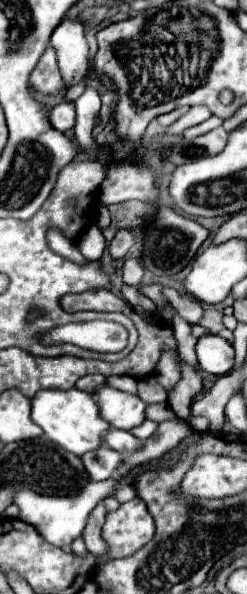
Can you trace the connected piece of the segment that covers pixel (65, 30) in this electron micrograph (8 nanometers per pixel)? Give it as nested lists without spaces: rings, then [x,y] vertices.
[[[65,19],[53,33],[51,45],[57,51],[57,62],[66,88],[80,82],[88,72],[89,45],[79,21]]]

